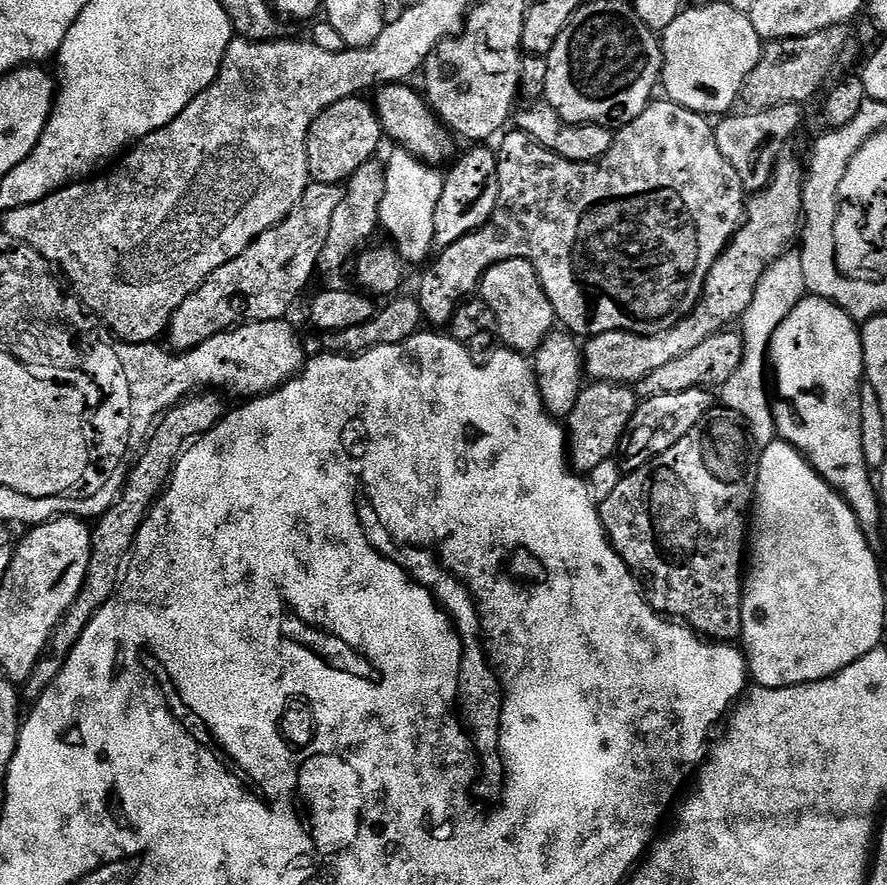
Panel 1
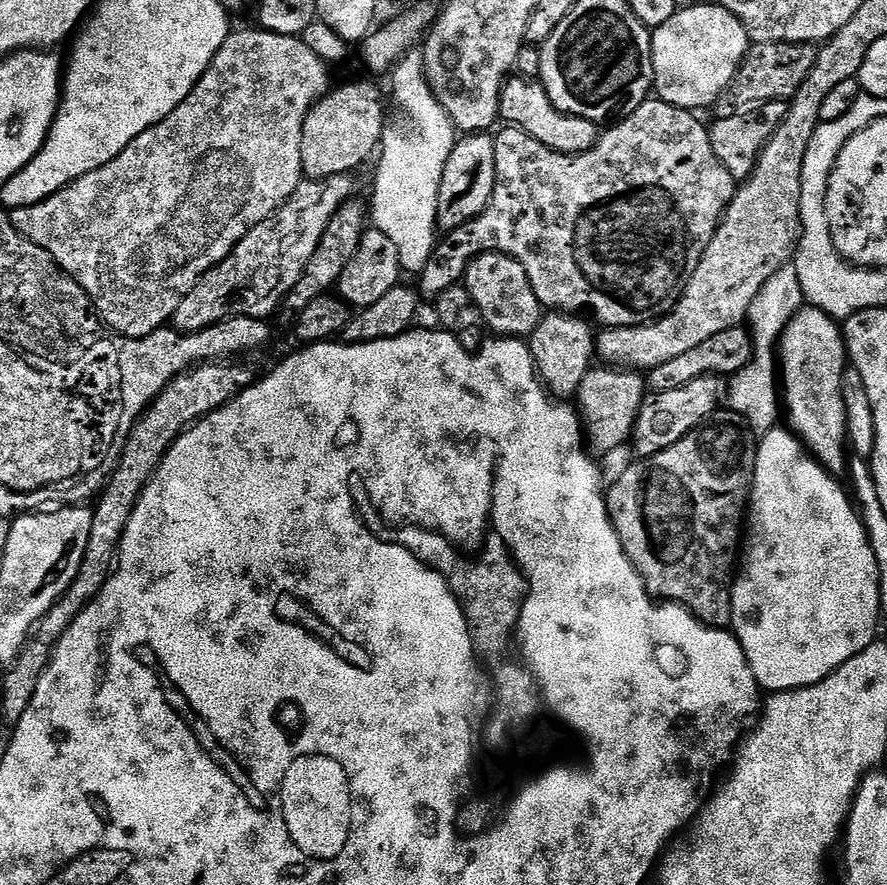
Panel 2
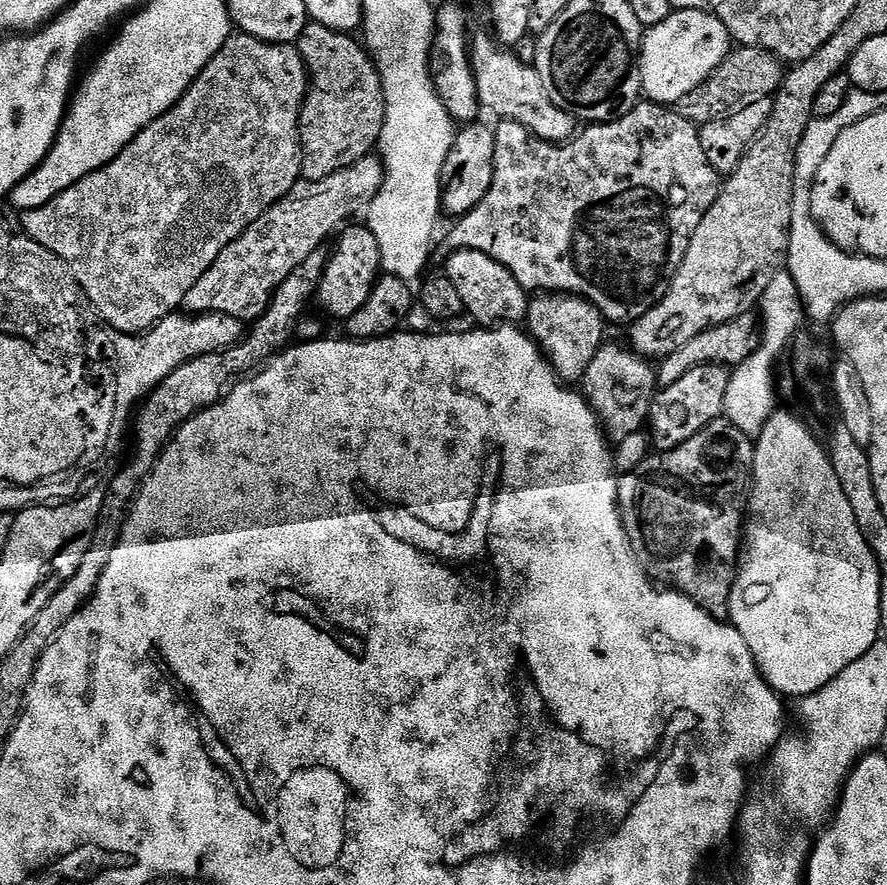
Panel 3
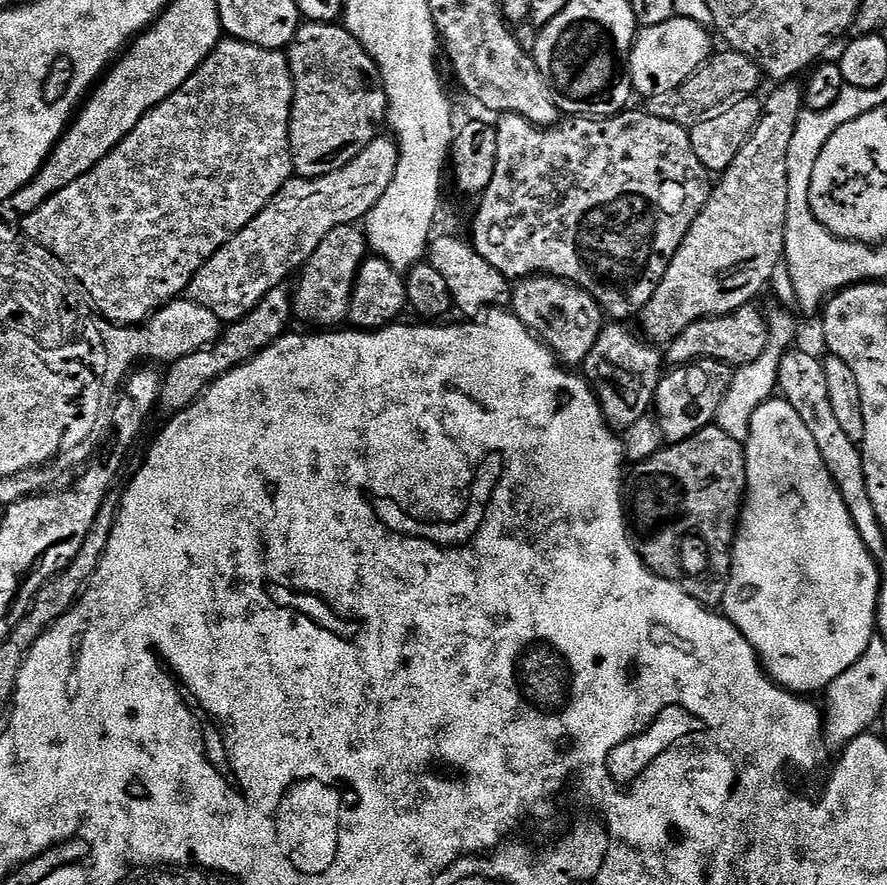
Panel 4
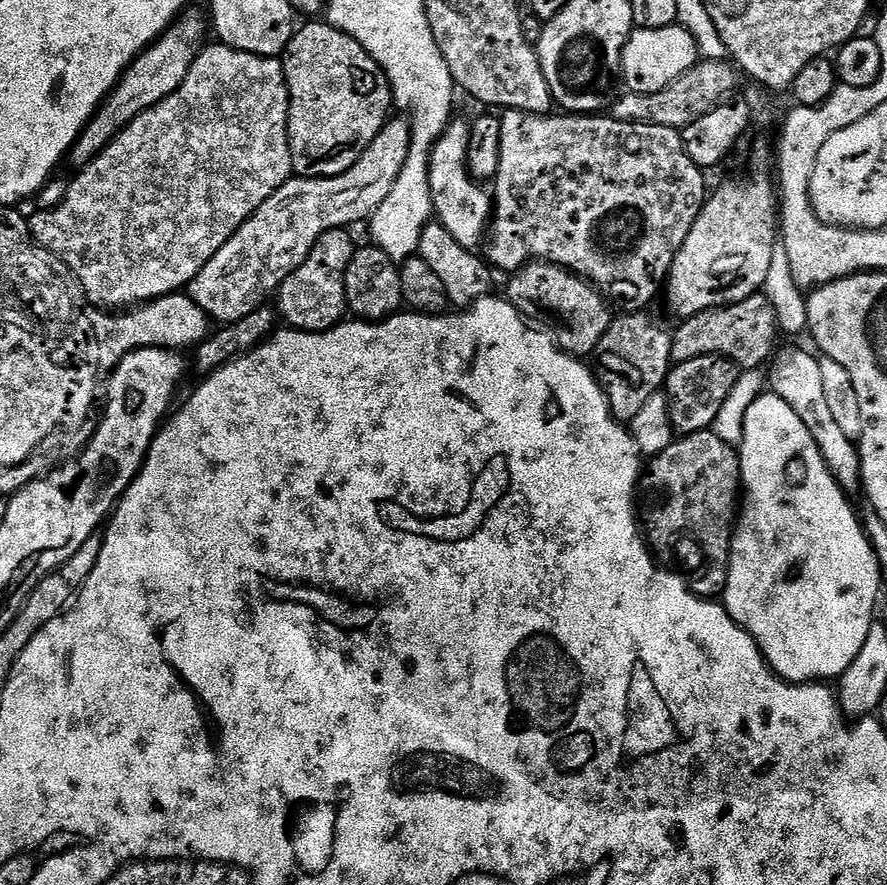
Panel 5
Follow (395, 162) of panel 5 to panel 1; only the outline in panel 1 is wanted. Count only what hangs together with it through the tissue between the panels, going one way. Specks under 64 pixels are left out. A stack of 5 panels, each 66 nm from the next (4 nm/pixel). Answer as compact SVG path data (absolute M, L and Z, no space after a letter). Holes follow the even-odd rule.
M309 183L308 189L302 194L302 198L296 203L294 210L290 210L290 214L285 220L278 222L273 228L262 233L250 246L246 246L246 250L242 250L242 254L238 254L238 258L234 258L230 262L226 262L226 266L214 270L214 274L207 276L198 286L198 290L194 290L194 294L190 294L190 298L186 298L186 302L182 302L182 306L178 306L178 310L172 316L172 321L168 324L166 340L169 342L167 341L167 343L177 352L185 352L202 342L206 342L206 338L214 338L214 334L226 332L229 328L237 328L240 324L255 324L258 320L285 319L289 315L287 312L291 310L292 303L303 294L304 287L311 282L312 275L317 275L322 246L326 246L326 234L330 234L330 218L334 218L334 210L340 201L340 193L341 189L334 184Z

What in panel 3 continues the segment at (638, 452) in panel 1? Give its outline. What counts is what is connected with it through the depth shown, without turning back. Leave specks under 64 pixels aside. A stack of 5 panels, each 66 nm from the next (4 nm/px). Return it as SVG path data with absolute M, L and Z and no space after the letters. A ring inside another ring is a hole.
M703 364L690 374L684 374L678 382L661 387L655 393L650 413L650 440L656 452L669 452L682 442L694 438L698 430L710 426L710 422L725 415L726 386L730 372L723 364Z

